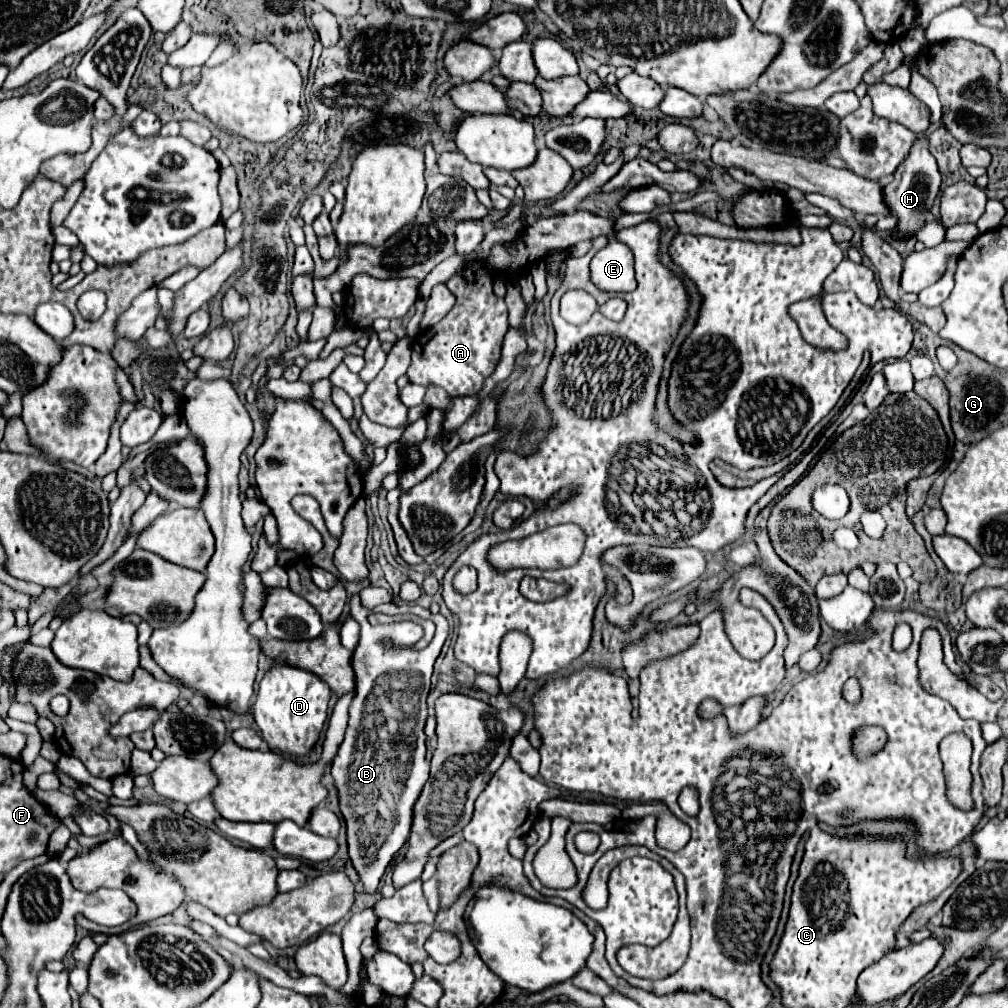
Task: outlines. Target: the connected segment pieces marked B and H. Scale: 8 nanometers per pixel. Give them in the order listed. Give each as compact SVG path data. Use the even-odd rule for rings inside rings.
M352 594L350 612L362 626L360 642L352 656L356 674L356 696L350 704L346 738L332 762L332 776L340 792L340 810L346 818L350 858L360 880L366 886L366 894L374 894L392 856L408 840L410 812L422 792L422 786L428 780L430 764L426 762L424 746L424 722L428 712L422 710L422 706L426 706L434 660L438 658L450 628L448 620L442 614L432 614L416 602L408 602L404 606L380 604L374 610L366 610L360 604L358 594ZM370 612L384 612L390 616L416 614L420 618L432 620L436 624L436 634L430 642L430 648L424 648L420 652L408 646L386 648L382 640L370 640ZM366 650L374 650L380 656L368 658ZM410 706L420 706L420 710L416 712Z
M918 134L918 138L914 140L910 154L906 156L906 160L896 168L894 178L890 184L882 186L882 198L886 208L892 212L892 216L896 216L898 224L894 230L894 240L906 240L916 236L918 230L924 228L926 224L926 216L930 212L930 208L934 206L934 200L938 198L940 192L940 184L942 184L942 176L938 172L936 160L928 150L928 138L926 134Z

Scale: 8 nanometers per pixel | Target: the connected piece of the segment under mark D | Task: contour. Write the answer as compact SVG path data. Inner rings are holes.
M274 664L262 678L256 702L252 706L252 716L262 730L262 738L280 754L288 756L304 756L318 742L318 734L326 720L326 710L330 702L330 688L322 682L320 676L290 666L290 664Z

